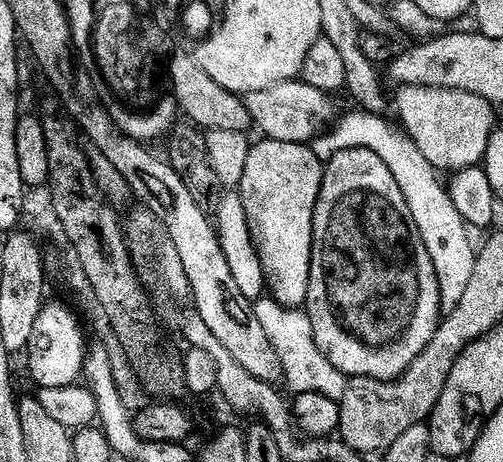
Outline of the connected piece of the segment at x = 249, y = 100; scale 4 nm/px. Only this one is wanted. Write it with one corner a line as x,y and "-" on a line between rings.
303,80
282,83
279,87
259,94
249,95
245,99
245,109
249,117
271,138
271,143
301,142
313,143
319,134
327,129
326,121
330,118
330,102
324,90
308,85

